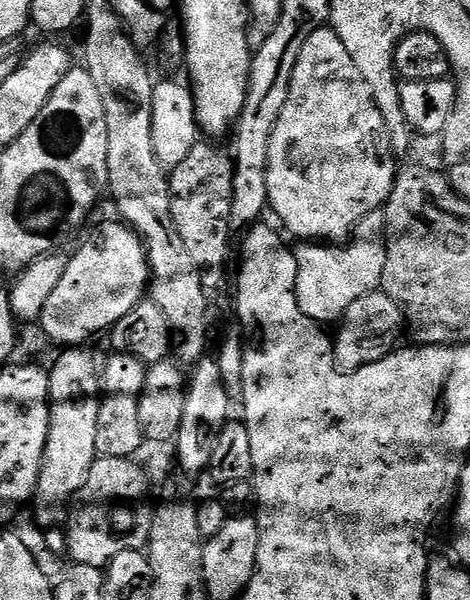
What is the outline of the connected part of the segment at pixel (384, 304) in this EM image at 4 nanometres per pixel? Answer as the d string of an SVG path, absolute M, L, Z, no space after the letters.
M381 292L360 296L341 316L338 338L333 339L334 357L341 369L358 370L393 354L404 334L402 309L387 294Z

